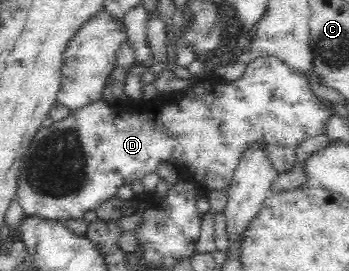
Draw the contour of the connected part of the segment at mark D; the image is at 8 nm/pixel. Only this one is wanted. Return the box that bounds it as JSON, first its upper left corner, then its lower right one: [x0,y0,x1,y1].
[16,56,330,220]

